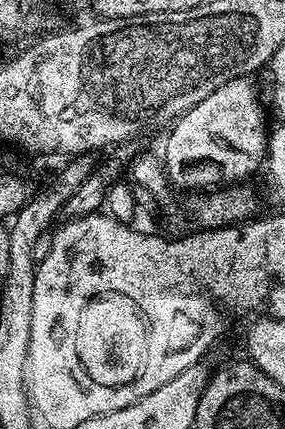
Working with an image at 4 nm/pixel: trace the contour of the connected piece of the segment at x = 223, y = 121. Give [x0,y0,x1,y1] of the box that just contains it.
[163,77,267,193]

